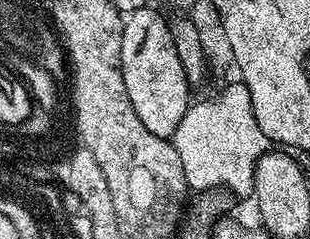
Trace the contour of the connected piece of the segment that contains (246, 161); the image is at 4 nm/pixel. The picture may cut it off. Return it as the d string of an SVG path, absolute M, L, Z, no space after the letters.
M235 79L232 85L225 86L212 101L196 100L191 103L177 126L173 144L177 155L181 158L181 167L185 167L188 190L225 189L236 195L252 192L255 168L261 155L269 149L265 131L261 131L261 126L257 124L257 115L253 115L249 87L239 79Z

